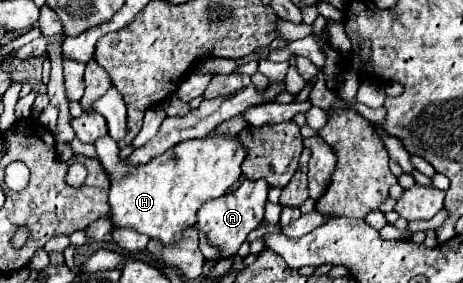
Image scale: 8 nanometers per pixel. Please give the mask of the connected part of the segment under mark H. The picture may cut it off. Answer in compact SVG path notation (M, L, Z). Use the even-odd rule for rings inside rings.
M207 136L201 140L187 140L177 144L175 148L167 150L165 154L153 158L149 164L143 166L129 166L127 162L119 160L119 148L117 142L109 138L99 138L95 142L97 154L105 168L111 172L113 182L109 190L109 204L111 204L111 220L119 228L133 228L139 234L147 234L149 238L157 238L163 244L175 244L181 240L181 232L185 228L191 228L197 222L199 208L213 198L223 196L241 176L241 162L245 160L245 146L241 146L241 140L237 136Z

